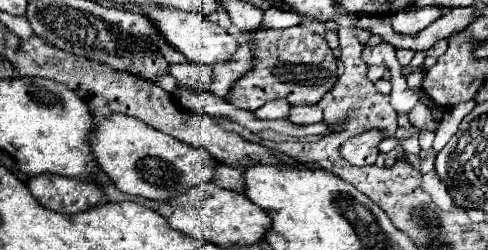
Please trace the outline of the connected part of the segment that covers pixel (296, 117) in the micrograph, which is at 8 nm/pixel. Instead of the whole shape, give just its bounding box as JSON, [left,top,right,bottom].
[288,106,322,124]

